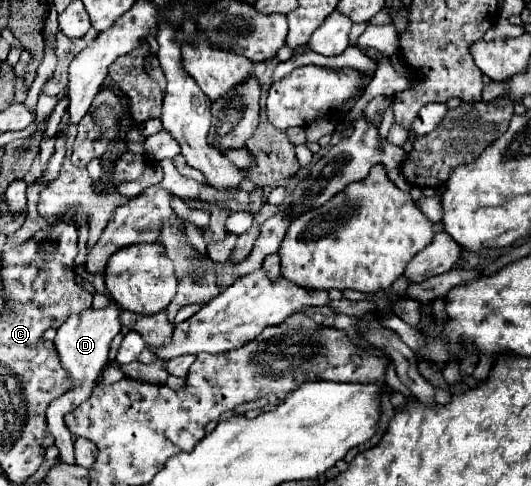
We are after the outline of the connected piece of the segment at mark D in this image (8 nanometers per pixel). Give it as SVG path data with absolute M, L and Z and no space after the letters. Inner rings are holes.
M109 306L105 310L91 308L83 314L69 316L67 322L57 328L57 336L53 342L55 342L59 360L63 364L63 370L67 372L67 380L73 386L67 388L59 398L55 398L49 404L47 426L49 426L49 432L55 436L55 446L61 450L63 462L67 462L67 464L75 464L75 460L73 460L73 440L71 440L71 432L65 424L65 414L71 412L73 408L77 408L91 394L97 378L101 376L103 368L109 362L109 346L119 332L121 332L121 322L119 322L119 310L115 306Z

